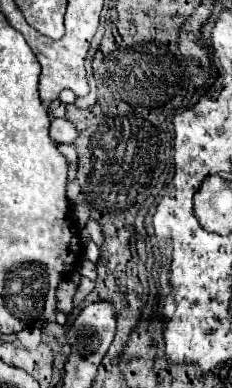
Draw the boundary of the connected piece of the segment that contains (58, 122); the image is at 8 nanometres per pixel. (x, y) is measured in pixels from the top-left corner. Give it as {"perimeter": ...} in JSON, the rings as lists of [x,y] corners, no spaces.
{"perimeter":[[[55,118],[51,122],[51,138],[57,142],[73,142],[73,138],[77,138],[77,130],[69,120]]]}

